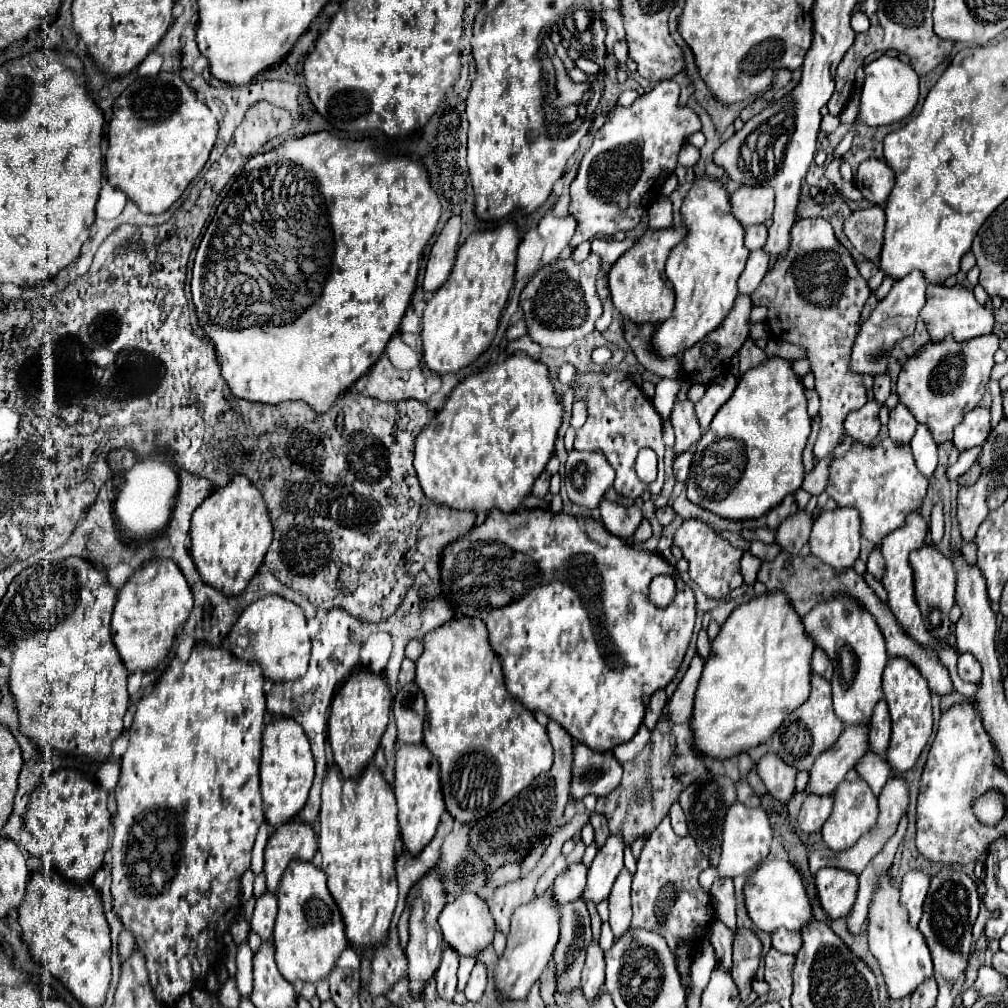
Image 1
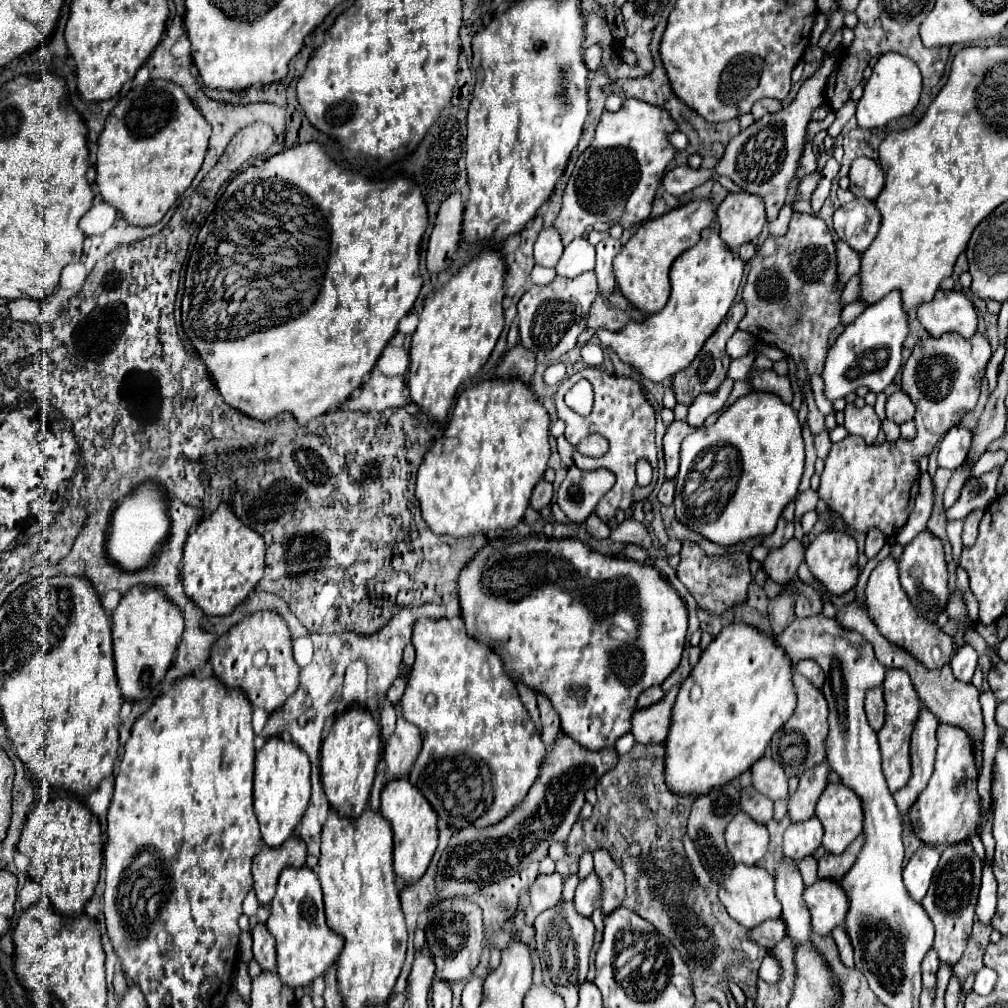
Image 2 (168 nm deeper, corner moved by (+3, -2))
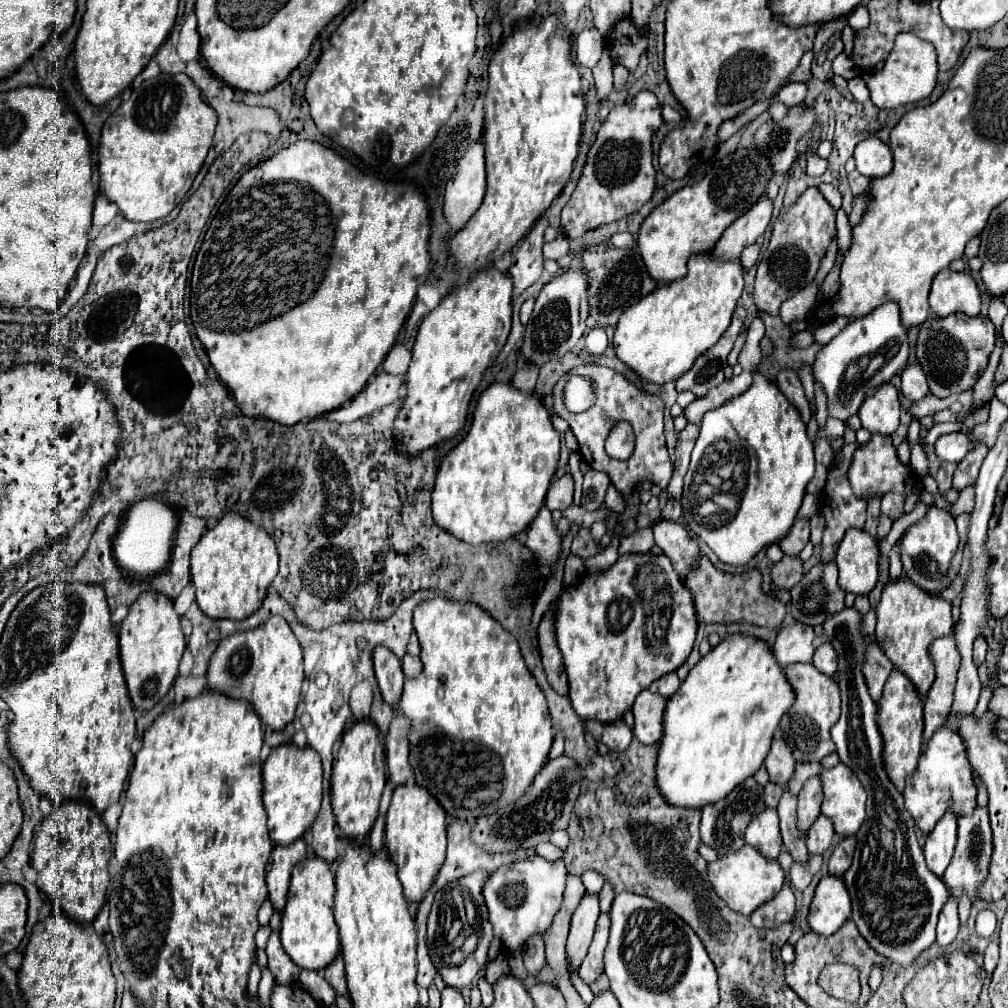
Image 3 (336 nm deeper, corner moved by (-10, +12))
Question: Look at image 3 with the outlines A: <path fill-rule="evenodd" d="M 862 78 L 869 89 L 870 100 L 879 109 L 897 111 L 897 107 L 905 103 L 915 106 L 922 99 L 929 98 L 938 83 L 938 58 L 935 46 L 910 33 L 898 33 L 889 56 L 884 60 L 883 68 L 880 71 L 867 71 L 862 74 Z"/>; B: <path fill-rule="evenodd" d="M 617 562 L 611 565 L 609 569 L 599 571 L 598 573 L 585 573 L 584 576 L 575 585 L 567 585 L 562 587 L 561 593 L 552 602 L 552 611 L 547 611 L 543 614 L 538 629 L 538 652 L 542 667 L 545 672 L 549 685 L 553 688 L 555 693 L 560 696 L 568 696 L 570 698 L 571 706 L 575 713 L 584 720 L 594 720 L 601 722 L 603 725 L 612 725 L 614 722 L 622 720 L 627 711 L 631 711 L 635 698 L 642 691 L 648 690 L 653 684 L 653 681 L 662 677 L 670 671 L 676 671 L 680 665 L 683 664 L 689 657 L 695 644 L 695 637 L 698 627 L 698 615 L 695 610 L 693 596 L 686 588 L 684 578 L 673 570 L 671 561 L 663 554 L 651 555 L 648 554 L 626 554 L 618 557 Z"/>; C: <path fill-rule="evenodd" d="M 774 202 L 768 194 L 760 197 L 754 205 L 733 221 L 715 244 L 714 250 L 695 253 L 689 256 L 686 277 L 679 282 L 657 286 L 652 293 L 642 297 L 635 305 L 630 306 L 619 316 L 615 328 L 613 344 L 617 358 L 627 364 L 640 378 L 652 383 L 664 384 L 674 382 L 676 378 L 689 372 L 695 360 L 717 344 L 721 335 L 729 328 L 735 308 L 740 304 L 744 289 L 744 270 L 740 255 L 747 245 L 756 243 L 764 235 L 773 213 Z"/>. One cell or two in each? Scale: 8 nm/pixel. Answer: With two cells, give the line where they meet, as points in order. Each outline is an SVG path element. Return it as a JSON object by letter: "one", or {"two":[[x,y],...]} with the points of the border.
{"A":"one","B":{"two":[[552,610],[553,635],[567,677],[568,695]]},"C":{"two":[[714,250],[713,253],[717,256],[739,260]]}}

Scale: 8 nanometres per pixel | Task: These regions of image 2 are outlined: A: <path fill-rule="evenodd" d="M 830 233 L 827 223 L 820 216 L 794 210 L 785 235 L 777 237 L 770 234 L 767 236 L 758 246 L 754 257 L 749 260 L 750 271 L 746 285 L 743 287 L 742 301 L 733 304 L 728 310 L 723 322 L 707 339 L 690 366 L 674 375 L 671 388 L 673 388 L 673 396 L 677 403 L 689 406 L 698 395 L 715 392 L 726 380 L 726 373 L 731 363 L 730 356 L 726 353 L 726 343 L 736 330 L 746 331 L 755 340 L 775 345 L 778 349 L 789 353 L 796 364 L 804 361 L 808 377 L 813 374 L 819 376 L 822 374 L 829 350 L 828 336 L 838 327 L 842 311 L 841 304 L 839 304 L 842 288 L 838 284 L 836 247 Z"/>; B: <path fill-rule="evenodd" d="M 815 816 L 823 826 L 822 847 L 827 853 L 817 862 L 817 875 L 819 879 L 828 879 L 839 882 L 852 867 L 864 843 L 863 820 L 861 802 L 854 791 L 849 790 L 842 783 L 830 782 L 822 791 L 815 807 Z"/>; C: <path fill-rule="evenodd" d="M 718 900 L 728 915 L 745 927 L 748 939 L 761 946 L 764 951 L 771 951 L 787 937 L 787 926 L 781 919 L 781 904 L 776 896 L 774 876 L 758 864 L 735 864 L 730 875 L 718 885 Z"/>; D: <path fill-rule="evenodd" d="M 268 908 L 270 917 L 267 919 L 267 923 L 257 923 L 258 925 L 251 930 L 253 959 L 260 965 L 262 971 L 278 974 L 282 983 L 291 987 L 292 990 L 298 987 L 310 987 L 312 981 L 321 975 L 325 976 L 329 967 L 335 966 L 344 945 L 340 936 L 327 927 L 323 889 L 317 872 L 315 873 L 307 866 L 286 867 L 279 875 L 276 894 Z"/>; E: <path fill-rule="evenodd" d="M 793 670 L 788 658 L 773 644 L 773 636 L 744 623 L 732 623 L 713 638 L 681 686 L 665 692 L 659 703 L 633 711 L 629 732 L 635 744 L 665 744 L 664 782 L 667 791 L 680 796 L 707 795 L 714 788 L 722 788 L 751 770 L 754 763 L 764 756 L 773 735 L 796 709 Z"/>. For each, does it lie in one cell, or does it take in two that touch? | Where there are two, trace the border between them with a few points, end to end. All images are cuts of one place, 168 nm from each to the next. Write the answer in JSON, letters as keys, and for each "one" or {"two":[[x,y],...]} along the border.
{"A":{"two":[[741,302],[744,304],[744,313],[737,323],[738,329]]},"B":{"two":[[862,834],[842,852],[827,853]]},"C":{"two":[[780,918],[765,918],[747,930]]},"D":{"two":[[265,924],[274,940],[277,973]]},"E":{"two":[[679,686],[671,706],[669,727],[663,743]]}}

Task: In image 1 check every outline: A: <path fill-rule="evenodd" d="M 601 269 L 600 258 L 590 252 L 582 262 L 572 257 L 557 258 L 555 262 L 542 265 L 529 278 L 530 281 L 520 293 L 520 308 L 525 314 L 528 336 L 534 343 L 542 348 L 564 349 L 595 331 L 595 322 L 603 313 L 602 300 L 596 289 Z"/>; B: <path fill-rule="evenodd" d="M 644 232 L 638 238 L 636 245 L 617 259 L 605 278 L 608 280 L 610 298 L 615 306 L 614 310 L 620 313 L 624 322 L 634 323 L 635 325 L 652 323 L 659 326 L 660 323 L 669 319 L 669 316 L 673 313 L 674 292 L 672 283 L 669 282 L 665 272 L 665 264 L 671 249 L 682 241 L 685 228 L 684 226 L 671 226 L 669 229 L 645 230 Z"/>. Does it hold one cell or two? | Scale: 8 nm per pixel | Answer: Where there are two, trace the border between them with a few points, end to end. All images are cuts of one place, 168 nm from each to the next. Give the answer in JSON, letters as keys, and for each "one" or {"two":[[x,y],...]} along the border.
{"A":"one","B":"one"}

